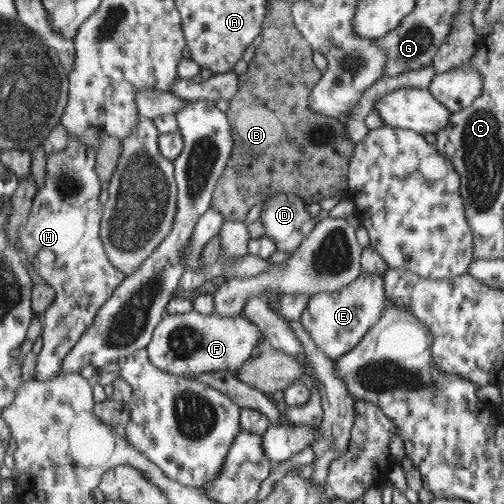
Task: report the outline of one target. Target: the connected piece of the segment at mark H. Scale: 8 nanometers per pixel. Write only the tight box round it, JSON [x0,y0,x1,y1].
[20,138,124,382]

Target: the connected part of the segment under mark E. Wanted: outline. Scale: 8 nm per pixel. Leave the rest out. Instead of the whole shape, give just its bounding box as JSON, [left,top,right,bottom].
[300,272,386,360]

